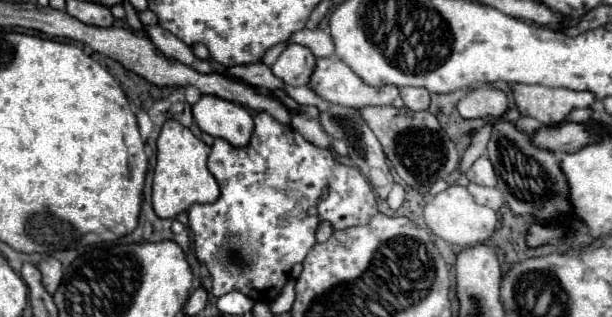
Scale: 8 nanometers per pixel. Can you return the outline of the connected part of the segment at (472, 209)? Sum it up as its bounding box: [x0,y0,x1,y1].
[424,185,498,247]

